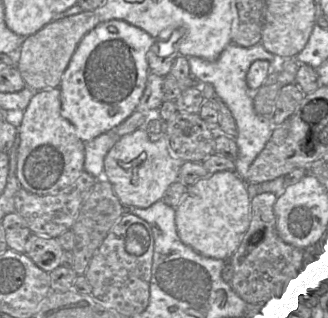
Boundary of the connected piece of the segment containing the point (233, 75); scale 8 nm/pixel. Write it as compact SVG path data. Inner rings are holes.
M231 43L215 60L206 60L196 56L188 57L190 73L193 79L200 83L212 84L215 89L216 97L225 103L236 121L237 136L235 137L235 141L238 146L238 156L234 161L235 172L244 180L249 168L265 148L275 129L274 124L271 122L271 117L259 116L255 112L253 91L248 87L246 81L247 72L252 63L256 60L269 61L270 74L265 84L270 84L282 71L285 60L291 59L292 58L284 59L270 53L263 47L262 43L250 48L244 48Z

